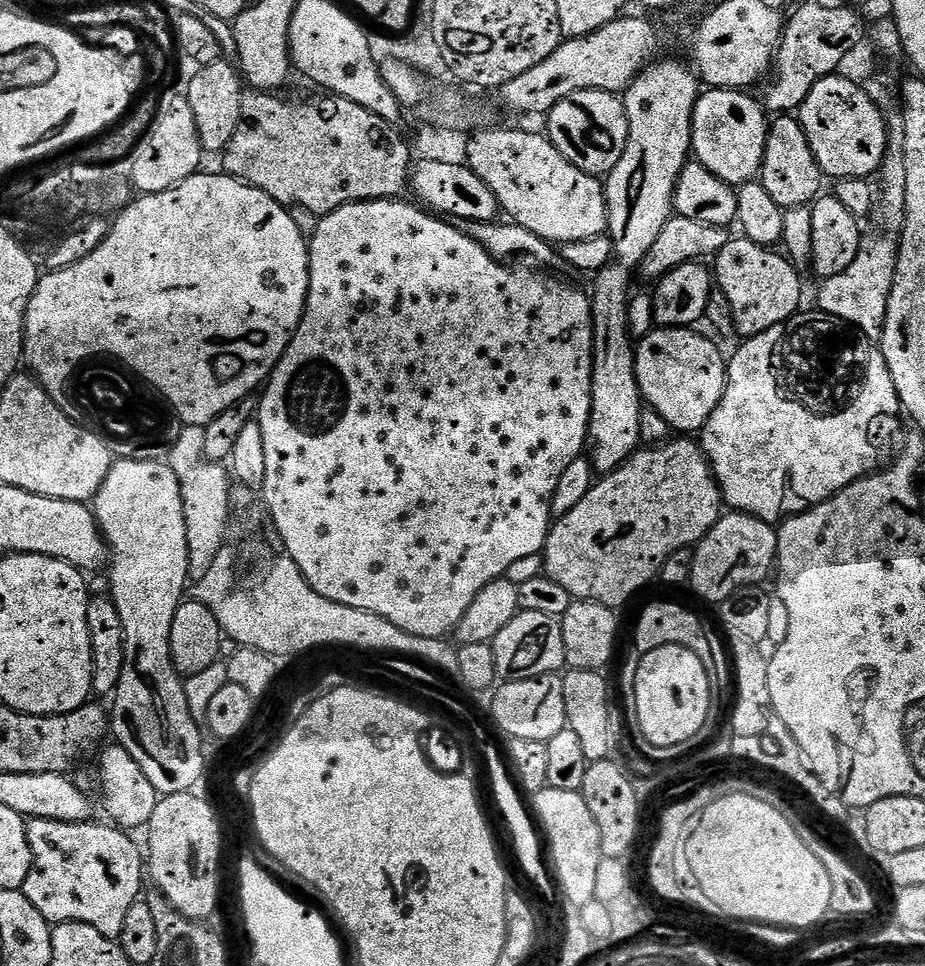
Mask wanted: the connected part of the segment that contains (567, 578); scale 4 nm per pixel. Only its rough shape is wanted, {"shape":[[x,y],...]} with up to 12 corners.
{"shape":[[695,439],[641,447],[548,529],[543,575],[613,610],[721,515]]}

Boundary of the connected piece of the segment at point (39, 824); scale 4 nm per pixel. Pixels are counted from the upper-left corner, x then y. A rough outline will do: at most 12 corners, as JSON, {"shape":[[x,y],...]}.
{"shape":[[28,820],[24,897],[116,940],[146,880],[111,823]]}

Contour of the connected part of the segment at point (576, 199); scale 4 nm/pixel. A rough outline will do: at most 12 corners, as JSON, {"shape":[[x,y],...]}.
{"shape":[[471,133],[466,163],[553,246],[607,233],[608,199],[547,135]]}

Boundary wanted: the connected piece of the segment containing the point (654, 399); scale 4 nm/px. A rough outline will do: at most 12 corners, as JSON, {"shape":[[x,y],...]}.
{"shape":[[700,330],[635,345],[643,403],[699,433],[724,396],[725,353]]}

